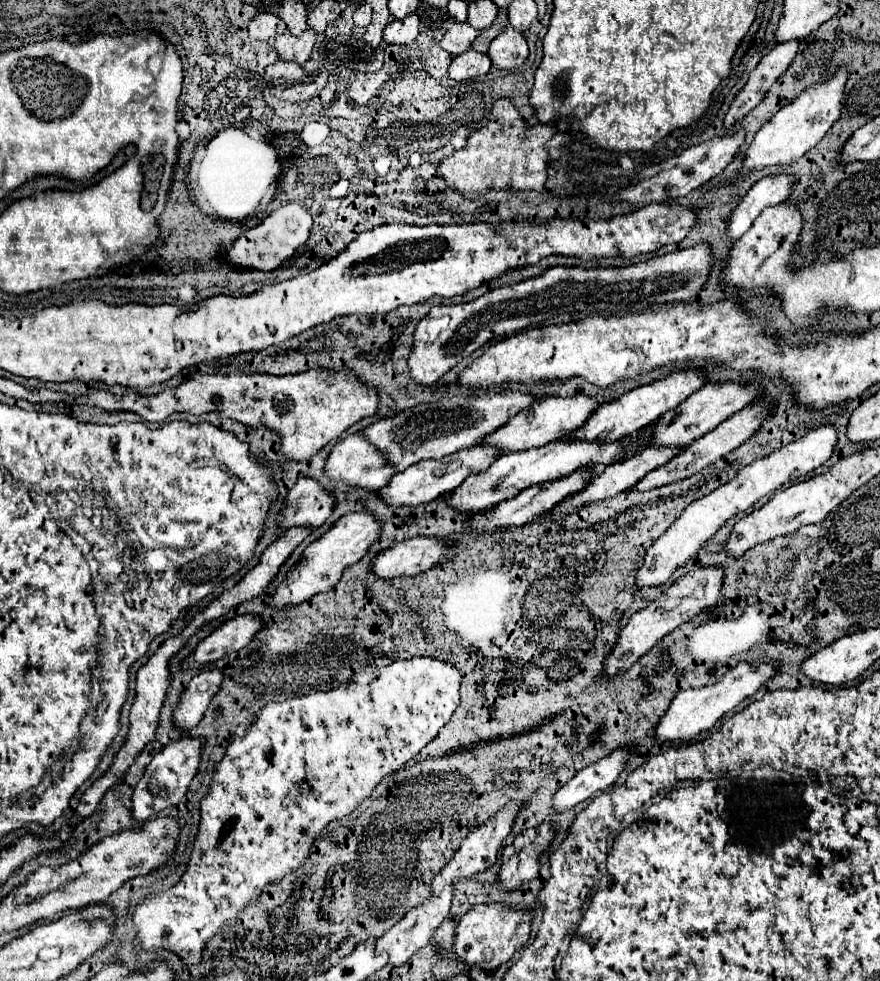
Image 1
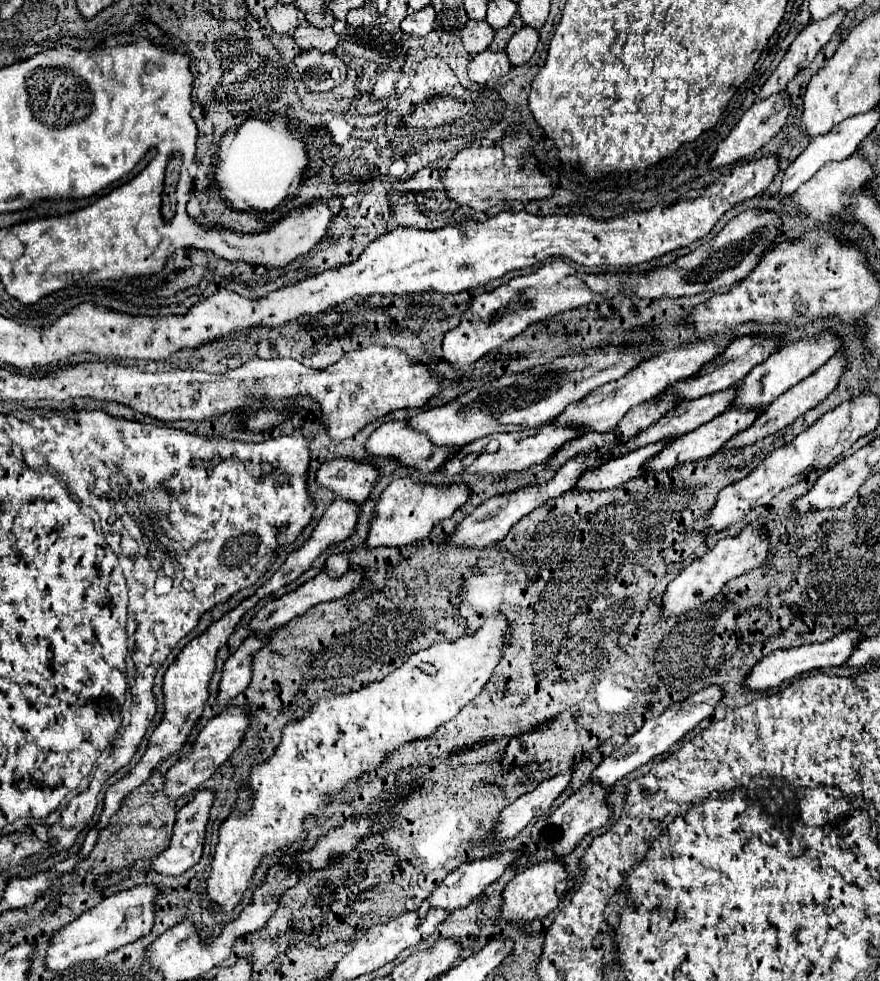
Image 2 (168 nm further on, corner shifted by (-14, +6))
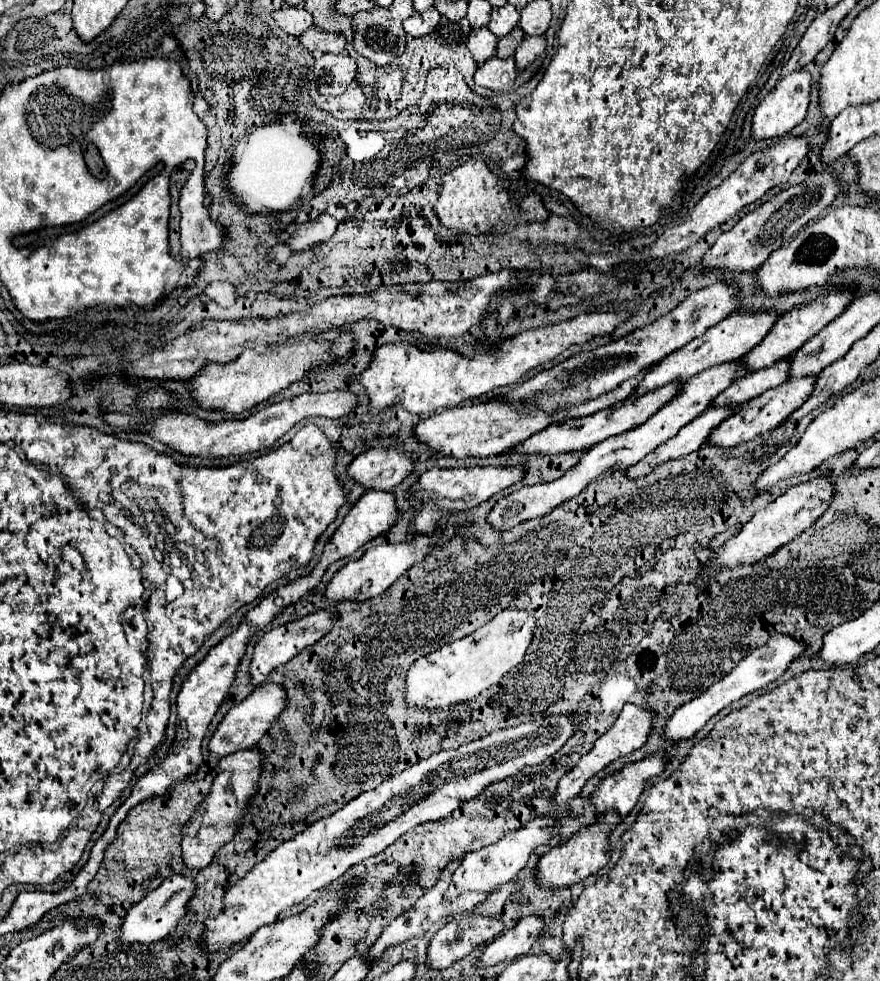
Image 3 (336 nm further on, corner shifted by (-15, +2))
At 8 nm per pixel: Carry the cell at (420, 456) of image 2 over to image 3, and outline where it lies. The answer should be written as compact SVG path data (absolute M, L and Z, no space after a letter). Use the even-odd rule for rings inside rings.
M643 368L635 378L619 384L615 390L597 396L595 400L589 400L589 402L583 402L583 404L571 406L571 408L559 408L553 414L543 412L539 408L527 410L525 404L509 404L509 402L501 402L501 400L489 400L483 404L471 404L471 406L443 410L441 414L435 414L427 420L421 420L413 428L413 432L415 432L419 442L425 442L429 448L433 448L437 452L453 454L455 458L495 456L499 452L515 448L515 444L521 444L523 440L527 440L535 432L541 432L543 428L547 428L547 424L561 424L563 420L573 420L577 416L591 416L597 410L603 410L611 404L617 404L619 400L625 400L635 390L635 384L639 384L639 376L643 376L643 372L647 372L647 368Z

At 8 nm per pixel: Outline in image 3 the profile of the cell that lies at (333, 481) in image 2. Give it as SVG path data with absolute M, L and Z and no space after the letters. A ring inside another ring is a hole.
M371 448L359 454L351 466L349 476L369 490L393 490L415 470L417 454L397 448Z

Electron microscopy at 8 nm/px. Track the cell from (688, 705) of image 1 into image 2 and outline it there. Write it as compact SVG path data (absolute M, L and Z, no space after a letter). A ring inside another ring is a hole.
M844 630L838 636L830 638L828 642L822 642L822 644L808 644L808 646L790 648L790 650L776 650L752 666L752 670L748 672L748 676L742 682L742 688L746 688L750 692L766 692L774 686L780 686L784 680L798 676L798 674L804 674L804 672L810 672L816 668L824 668L824 666L840 666L852 654L856 640L860 640L860 632Z

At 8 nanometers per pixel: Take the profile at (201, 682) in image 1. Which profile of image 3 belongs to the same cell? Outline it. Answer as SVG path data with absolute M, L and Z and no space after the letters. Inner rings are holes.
M315 610L309 616L289 622L285 626L279 626L271 632L267 632L263 636L263 640L255 646L253 652L253 660L251 660L251 684L261 684L267 680L267 676L273 672L273 668L279 668L283 664L287 664L291 658L295 658L299 652L303 652L307 646L313 646L315 642L319 642L321 638L327 636L327 632L333 628L337 620L337 612L335 610Z

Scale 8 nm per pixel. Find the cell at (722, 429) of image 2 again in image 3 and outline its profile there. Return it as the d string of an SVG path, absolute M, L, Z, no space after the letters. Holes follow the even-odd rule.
M817 374L815 376L805 376L803 380L787 380L783 386L779 388L771 388L767 392L763 392L761 396L757 396L755 400L749 400L747 404L741 404L735 412L735 416L727 418L721 426L717 426L709 438L709 444L719 446L719 448L731 448L737 446L741 442L749 442L751 438L765 434L773 428L777 428L783 420L787 420L791 416L791 412L795 412L795 408L803 406L803 402L807 402L807 398L813 392L813 386L817 382Z

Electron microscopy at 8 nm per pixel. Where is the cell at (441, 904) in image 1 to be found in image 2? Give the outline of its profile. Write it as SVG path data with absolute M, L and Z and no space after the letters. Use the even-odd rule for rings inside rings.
M502 852L502 854L496 854L496 856L490 856L490 858L484 858L484 860L476 860L476 862L470 862L470 864L462 864L460 868L456 868L450 876L446 876L446 880L432 892L432 896L428 896L422 906L418 908L418 918L420 922L426 918L426 912L430 908L442 908L446 912L454 912L458 908L466 908L478 894L484 892L484 888L492 882L496 882L502 872L506 870L506 866L516 858L518 854L516 852Z

